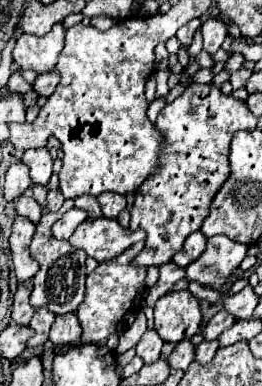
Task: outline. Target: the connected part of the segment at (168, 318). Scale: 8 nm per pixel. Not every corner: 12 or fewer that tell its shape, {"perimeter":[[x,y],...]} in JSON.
{"perimeter":[[169,291],[155,303],[163,341],[191,339],[201,307],[189,291]]}

